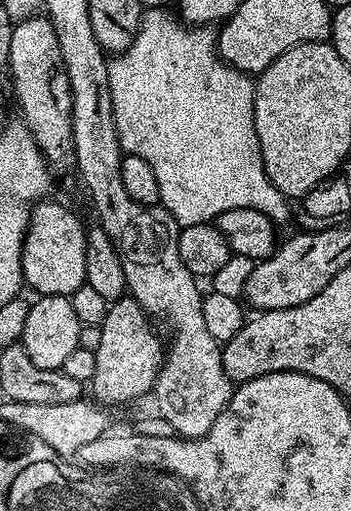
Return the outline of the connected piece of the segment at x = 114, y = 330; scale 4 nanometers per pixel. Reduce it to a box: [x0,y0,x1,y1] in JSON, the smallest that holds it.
[91,297,166,404]

